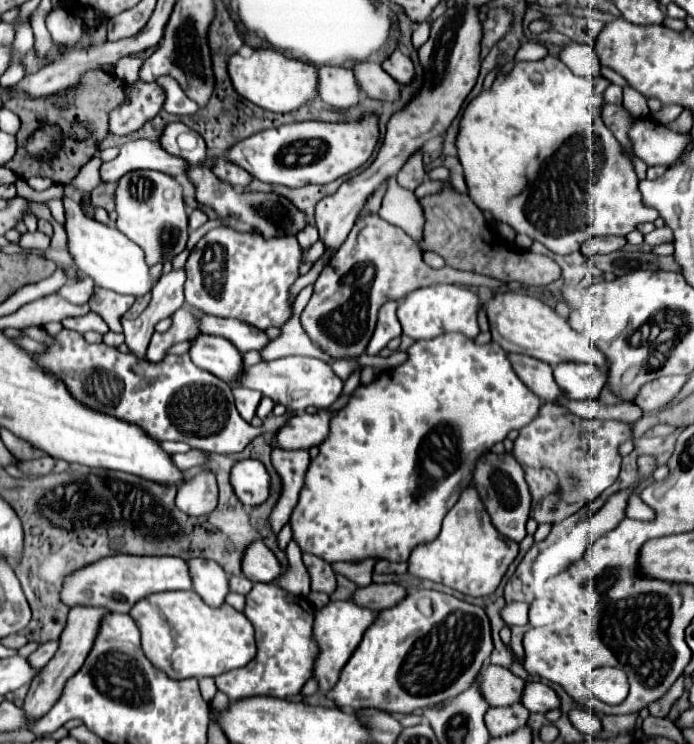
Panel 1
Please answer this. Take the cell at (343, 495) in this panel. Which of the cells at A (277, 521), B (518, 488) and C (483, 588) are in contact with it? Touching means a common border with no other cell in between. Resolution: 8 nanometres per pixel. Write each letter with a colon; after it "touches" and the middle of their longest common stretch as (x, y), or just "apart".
A: touches (300, 491)
B: touches (476, 463)
C: touches (441, 524)

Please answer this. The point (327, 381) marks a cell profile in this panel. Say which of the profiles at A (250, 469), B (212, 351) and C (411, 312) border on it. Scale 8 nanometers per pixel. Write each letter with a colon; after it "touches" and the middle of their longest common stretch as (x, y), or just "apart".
A: apart
B: touches (242, 378)
C: apart

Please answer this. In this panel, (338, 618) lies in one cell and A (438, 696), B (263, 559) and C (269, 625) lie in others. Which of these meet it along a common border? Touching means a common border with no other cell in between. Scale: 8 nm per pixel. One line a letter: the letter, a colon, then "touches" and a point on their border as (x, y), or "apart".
A: touches (352, 653)
B: apart
C: touches (317, 643)

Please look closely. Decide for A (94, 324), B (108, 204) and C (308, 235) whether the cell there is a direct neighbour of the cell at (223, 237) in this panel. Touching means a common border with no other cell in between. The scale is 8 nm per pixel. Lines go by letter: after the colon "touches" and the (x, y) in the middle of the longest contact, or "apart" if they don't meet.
A: apart
B: apart
C: touches (299, 244)

